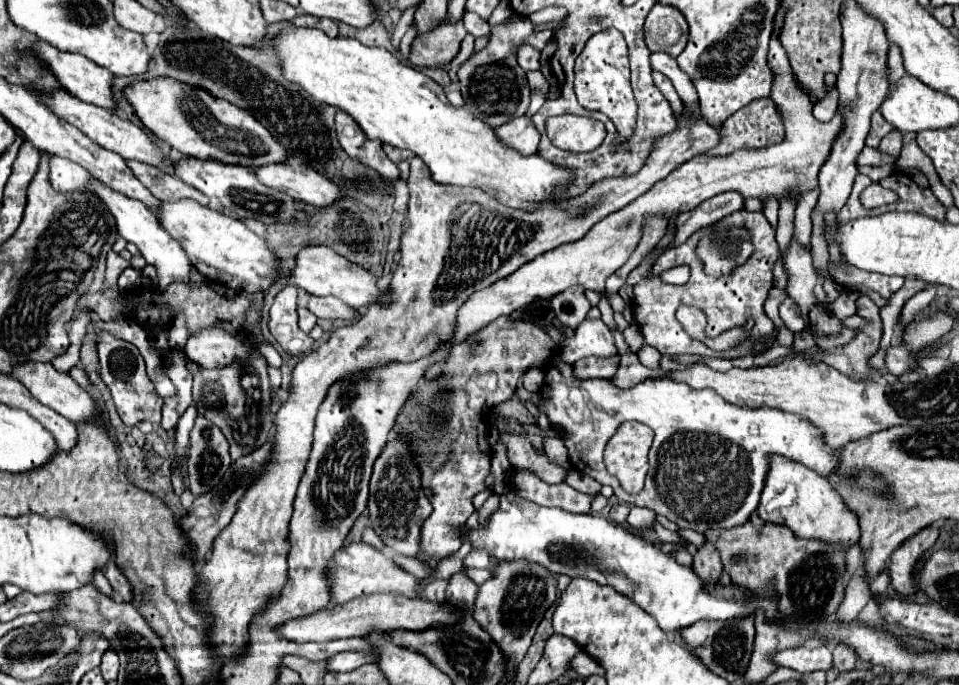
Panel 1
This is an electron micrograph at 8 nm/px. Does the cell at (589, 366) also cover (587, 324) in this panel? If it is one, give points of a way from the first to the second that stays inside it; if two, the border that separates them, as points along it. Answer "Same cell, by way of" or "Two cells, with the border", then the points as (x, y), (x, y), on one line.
Two cells, with the border (573, 365), (574, 363), (576, 363), (576, 361), (584, 359), (584, 357), (617, 356)

